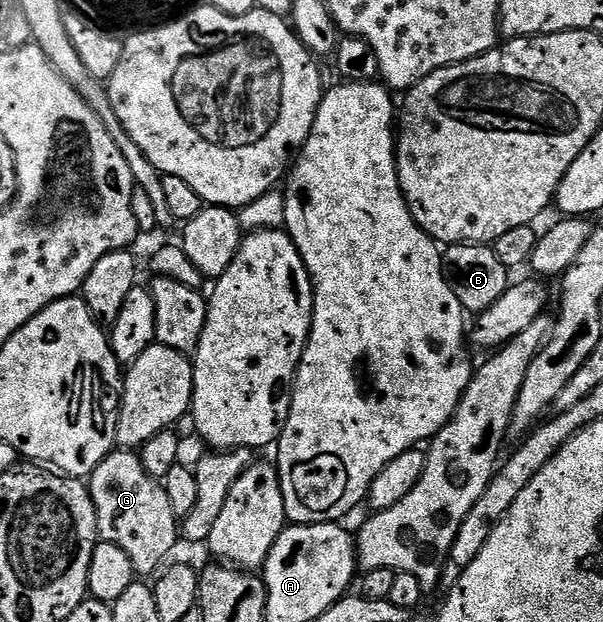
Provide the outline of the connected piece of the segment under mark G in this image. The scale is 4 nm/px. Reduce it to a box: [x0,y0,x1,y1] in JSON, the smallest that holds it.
[87,448,179,575]

